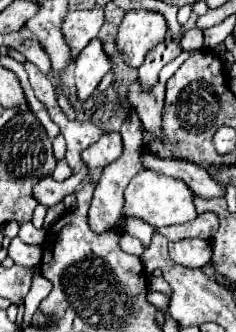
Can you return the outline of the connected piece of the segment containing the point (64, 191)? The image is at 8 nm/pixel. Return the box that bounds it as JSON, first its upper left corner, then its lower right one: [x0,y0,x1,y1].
[32,167,88,207]

